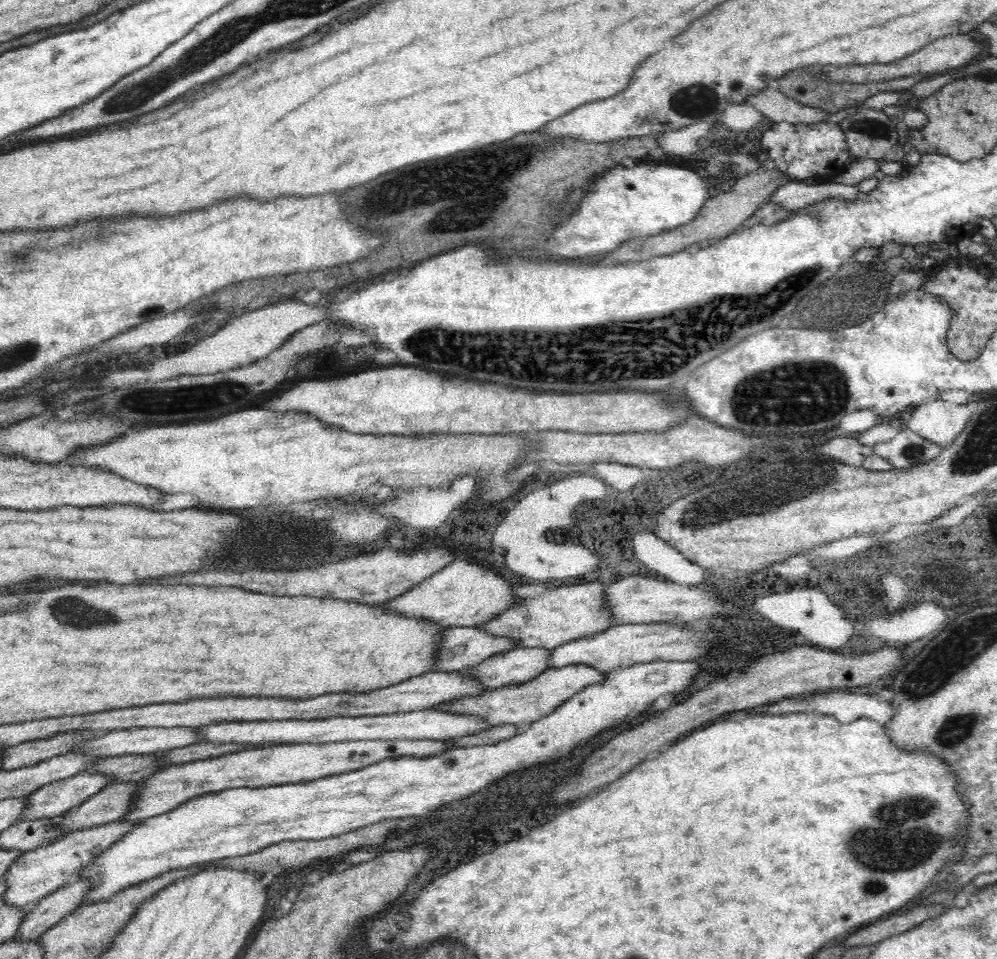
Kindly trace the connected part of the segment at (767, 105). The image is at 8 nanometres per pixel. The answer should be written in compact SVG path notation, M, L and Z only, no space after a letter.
M770 86L746 97L745 102L753 106L762 116L770 118L772 122L810 125L820 123L827 117L817 108L801 106L796 100L789 99L784 93Z

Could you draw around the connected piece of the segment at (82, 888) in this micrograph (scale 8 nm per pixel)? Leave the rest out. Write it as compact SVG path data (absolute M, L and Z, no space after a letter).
M88 879L72 880L70 883L40 898L28 909L24 922L18 932L12 936L12 941L37 940L48 928L58 924L62 918L75 911L84 896L90 892Z

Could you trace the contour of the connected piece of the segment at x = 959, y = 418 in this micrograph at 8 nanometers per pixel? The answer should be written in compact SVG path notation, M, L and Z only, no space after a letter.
M936 400L930 404L920 404L912 412L912 420L906 428L944 449L964 430L974 412L976 402L956 406Z

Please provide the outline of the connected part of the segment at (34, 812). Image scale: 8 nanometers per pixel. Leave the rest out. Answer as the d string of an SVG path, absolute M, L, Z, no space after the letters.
M84 772L76 775L42 786L26 796L28 806L24 806L22 820L58 817L80 806L84 800L98 794L102 788L115 784L113 778L102 773Z

